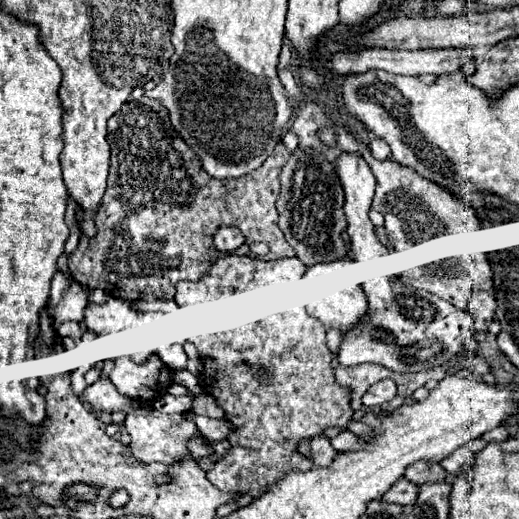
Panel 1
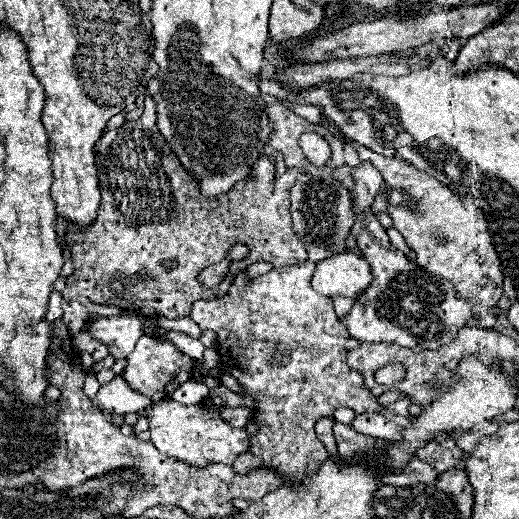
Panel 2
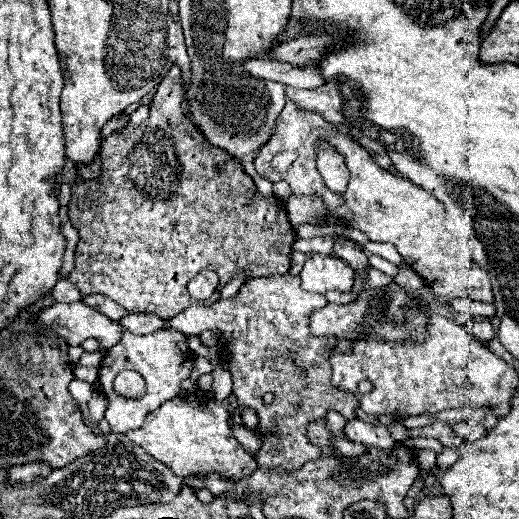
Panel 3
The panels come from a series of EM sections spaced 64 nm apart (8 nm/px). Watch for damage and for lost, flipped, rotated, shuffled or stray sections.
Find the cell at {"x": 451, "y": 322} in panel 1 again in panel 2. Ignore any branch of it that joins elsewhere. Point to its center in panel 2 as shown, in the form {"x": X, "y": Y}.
{"x": 407, "y": 305}

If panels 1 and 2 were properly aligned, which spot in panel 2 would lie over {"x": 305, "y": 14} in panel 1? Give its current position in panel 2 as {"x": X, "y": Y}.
{"x": 285, "y": 28}

